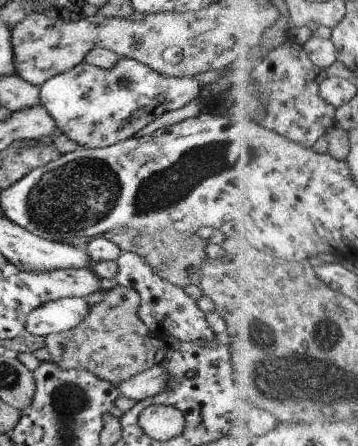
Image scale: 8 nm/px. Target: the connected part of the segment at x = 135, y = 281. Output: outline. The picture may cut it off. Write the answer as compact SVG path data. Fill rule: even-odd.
M121 252L115 261L116 284L123 288L132 288L137 292L140 298L137 316L152 334L196 343L209 343L219 338L206 323L205 313L199 310L196 302L183 292L182 287L159 278L157 273L137 253Z

